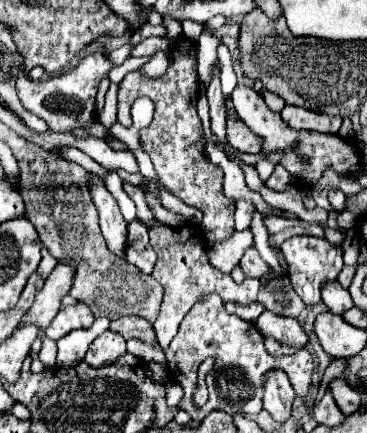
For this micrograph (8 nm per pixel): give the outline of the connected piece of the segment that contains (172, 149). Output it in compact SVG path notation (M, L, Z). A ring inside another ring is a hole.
M178 36L170 52L170 68L158 76L148 78L140 70L126 74L118 90L118 122L128 126L130 108L136 98L148 96L154 102L154 120L150 126L140 130L142 148L152 158L158 180L164 188L176 194L190 206L196 206L204 212L202 232L208 242L220 242L232 236L234 232L234 202L222 194L222 170L214 168L204 158L202 152L202 122L196 114L198 102L198 70L196 70L196 42L186 36Z

